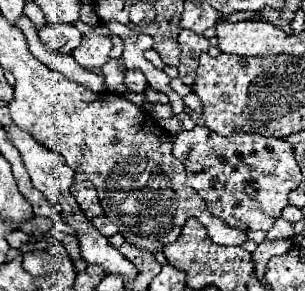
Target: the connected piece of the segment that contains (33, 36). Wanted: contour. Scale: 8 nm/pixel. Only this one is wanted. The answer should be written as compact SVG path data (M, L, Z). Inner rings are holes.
M20 17L18 23L16 23L18 29L22 29L22 33L26 35L28 39L28 45L30 45L30 51L48 67L52 67L54 71L60 71L64 77L84 85L86 89L92 89L94 93L102 93L106 91L106 83L104 83L104 77L102 75L96 75L84 67L80 67L76 63L76 59L72 57L72 53L58 53L58 51L50 51L46 43L40 41L38 33L36 33L36 27L34 23L28 19L28 17Z

